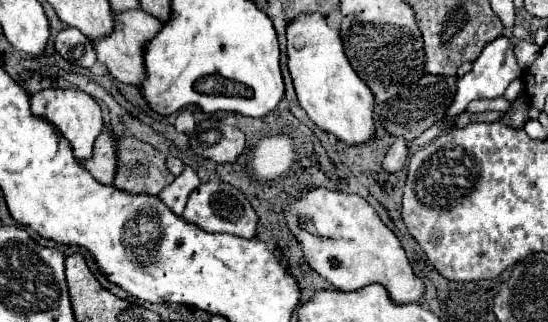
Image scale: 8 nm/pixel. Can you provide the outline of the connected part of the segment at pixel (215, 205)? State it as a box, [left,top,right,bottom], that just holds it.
[183,182,259,238]

